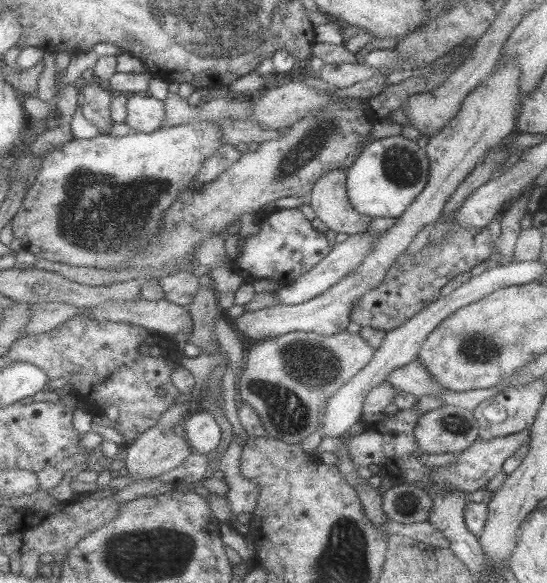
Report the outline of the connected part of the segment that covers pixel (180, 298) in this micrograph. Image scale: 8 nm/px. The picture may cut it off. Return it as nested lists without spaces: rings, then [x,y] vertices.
[[[191,270],[172,273],[172,275],[164,277],[161,283],[167,295],[165,299],[184,307],[189,307],[192,302],[195,302],[196,296],[202,288],[200,277],[193,274]]]

